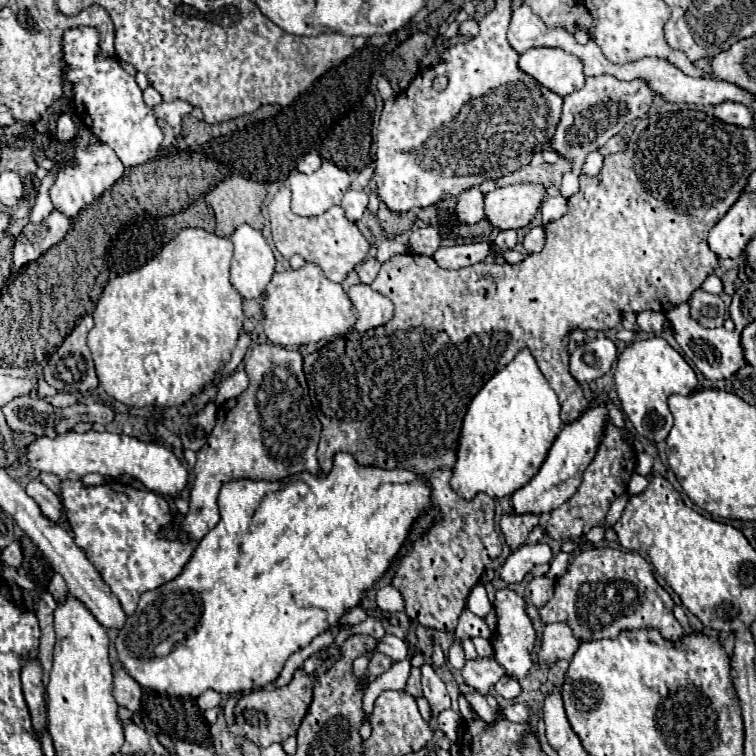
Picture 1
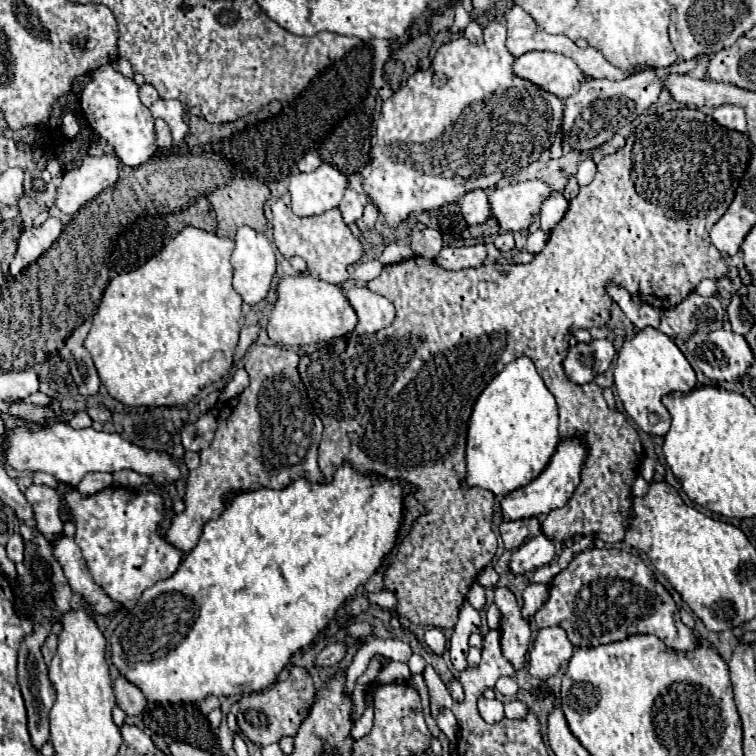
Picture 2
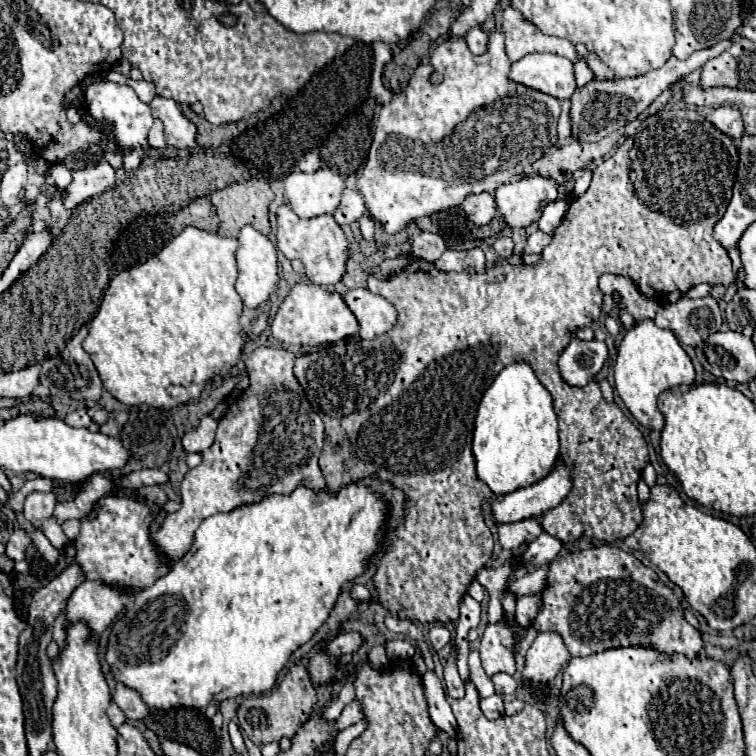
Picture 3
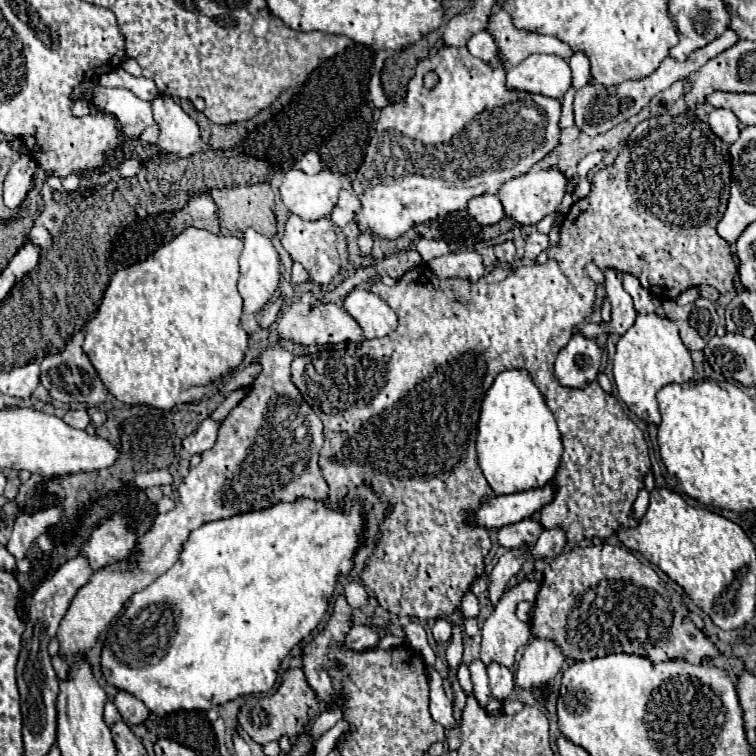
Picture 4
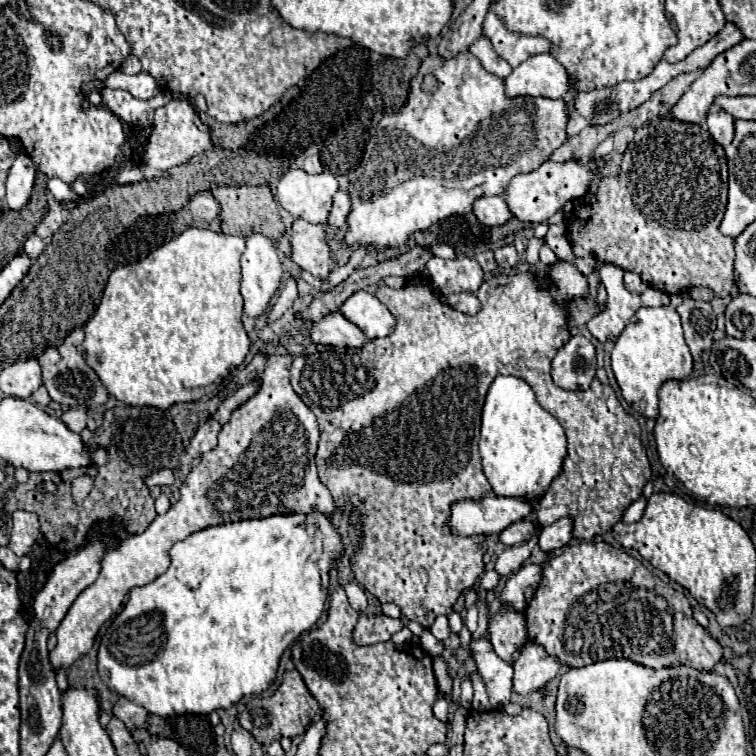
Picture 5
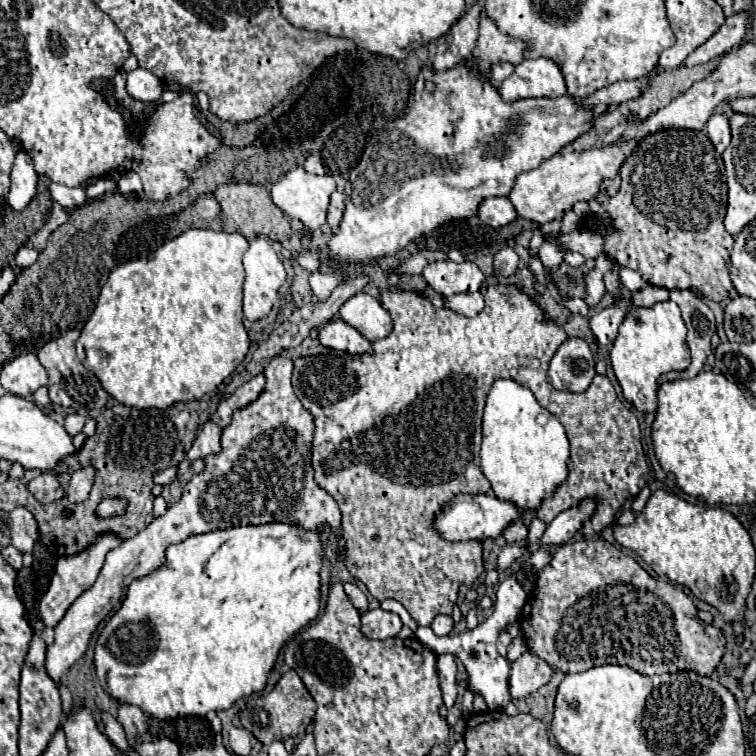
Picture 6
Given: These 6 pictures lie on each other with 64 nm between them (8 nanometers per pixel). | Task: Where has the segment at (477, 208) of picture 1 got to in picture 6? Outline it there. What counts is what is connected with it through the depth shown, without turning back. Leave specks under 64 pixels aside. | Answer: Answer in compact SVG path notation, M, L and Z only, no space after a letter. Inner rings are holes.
M486 198L478 208L478 218L492 228L502 228L516 220L518 214L510 198Z

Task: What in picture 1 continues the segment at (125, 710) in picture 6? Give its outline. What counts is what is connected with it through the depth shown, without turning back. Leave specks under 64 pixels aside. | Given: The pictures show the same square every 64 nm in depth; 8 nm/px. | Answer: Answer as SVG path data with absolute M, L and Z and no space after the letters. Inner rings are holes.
M120 668L114 674L114 698L116 698L116 702L120 706L128 708L130 712L138 712L140 710L142 688L124 668Z

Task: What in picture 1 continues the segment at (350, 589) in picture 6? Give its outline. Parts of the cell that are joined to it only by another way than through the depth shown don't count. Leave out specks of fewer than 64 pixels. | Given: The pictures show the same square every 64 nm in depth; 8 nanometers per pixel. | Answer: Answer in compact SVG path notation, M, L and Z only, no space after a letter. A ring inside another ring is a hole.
M394 586L380 588L378 594L376 594L376 604L378 604L380 610L390 612L390 614L404 610L404 598L402 598L402 594Z

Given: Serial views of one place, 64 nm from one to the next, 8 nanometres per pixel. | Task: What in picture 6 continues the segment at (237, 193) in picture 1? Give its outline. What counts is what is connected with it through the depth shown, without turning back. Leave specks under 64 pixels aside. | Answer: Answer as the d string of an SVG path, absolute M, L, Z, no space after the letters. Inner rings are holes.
M224 184L218 186L218 190L214 192L214 198L220 202L222 212L222 224L226 232L240 232L244 234L248 240L254 236L268 236L270 240L278 240L284 242L286 238L290 238L290 224L286 220L286 216L280 212L280 208L276 208L270 200L270 192L266 186L258 186L258 184Z

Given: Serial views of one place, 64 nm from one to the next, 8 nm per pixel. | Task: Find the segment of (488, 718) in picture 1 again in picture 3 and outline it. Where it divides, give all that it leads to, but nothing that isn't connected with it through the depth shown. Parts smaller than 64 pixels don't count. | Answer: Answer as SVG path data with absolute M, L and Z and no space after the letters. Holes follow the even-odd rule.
M492 694L490 698L480 700L480 708L482 708L484 716L490 720L496 720L504 714L504 704L502 704L502 698L498 694Z

